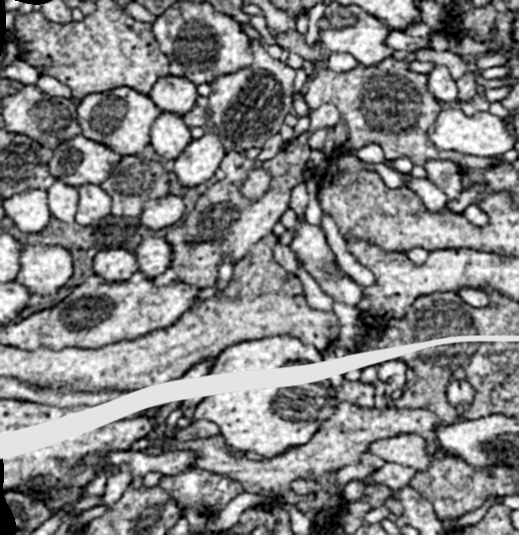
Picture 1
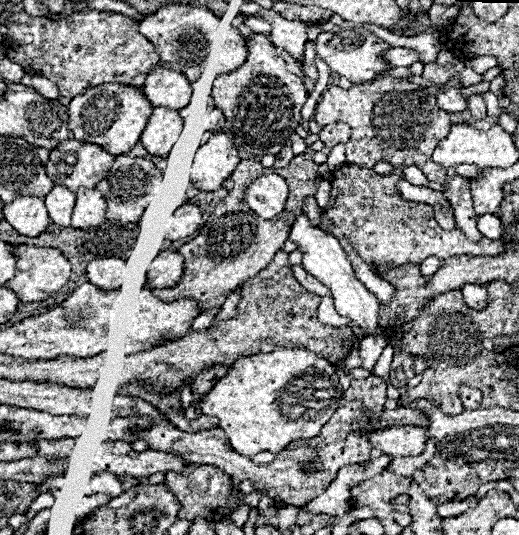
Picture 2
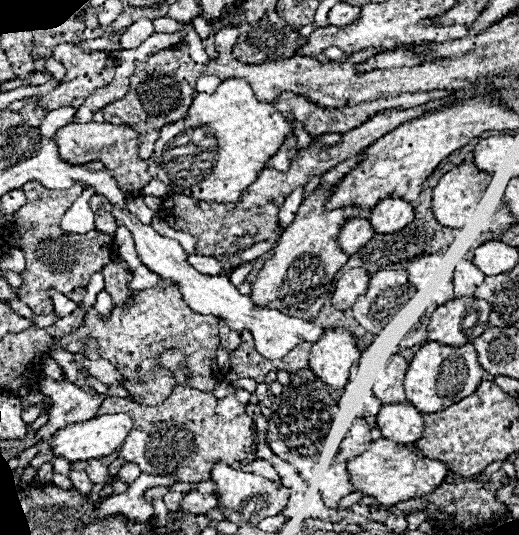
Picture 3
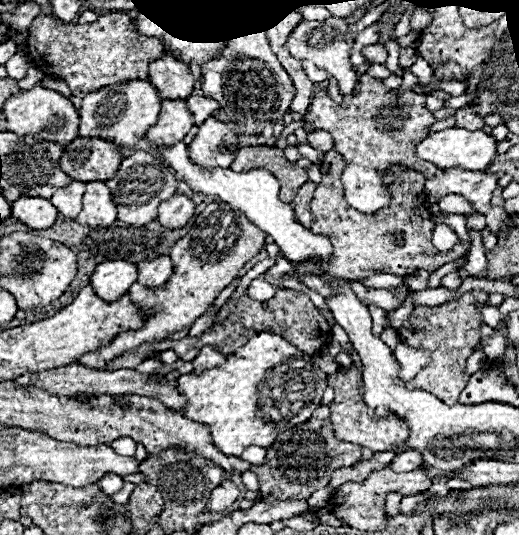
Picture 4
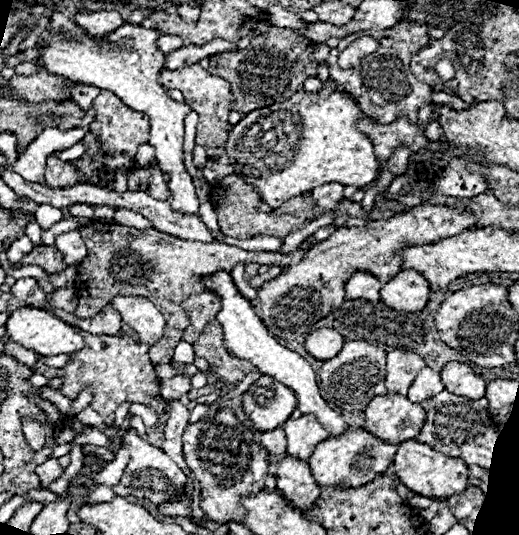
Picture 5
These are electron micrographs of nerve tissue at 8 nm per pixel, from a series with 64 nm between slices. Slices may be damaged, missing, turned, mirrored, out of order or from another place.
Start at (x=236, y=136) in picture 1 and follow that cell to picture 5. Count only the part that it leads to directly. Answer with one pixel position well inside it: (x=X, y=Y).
(x=222, y=454)

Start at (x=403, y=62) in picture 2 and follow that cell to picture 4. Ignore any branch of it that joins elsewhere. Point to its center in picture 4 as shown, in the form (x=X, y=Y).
(x=376, y=54)

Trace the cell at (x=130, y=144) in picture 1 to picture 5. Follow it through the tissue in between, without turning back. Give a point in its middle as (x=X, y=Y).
(x=351, y=459)

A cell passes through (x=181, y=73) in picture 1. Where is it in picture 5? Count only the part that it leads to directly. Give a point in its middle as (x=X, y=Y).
(x=268, y=515)

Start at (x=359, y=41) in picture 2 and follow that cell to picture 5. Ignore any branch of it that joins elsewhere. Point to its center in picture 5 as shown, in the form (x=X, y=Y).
(x=150, y=472)

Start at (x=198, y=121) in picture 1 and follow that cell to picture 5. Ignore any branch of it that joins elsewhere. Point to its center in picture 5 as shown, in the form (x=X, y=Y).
(x=274, y=440)

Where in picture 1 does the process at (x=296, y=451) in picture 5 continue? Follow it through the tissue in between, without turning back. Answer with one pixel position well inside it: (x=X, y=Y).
(x=169, y=137)

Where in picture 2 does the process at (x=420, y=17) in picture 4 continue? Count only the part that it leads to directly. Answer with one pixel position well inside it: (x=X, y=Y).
(x=438, y=13)

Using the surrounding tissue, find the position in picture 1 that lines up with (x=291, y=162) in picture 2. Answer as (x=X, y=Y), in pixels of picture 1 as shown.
(x=280, y=148)

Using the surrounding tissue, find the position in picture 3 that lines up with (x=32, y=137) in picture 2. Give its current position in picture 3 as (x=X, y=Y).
(x=509, y=330)

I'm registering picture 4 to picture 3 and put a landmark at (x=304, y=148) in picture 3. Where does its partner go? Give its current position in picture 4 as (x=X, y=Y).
(x=180, y=367)

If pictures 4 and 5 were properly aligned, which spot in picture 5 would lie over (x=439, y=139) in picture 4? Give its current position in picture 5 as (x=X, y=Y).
(x=54, y=347)

